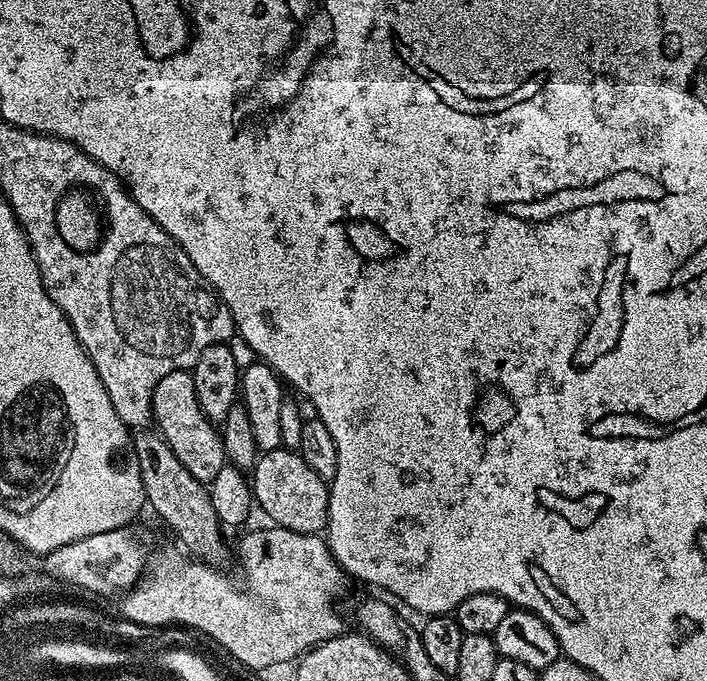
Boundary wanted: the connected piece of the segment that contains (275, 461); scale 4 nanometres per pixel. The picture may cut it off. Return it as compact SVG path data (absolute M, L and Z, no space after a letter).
M281 446L263 453L250 473L250 483L259 511L261 508L275 527L302 534L320 534L327 529L329 481L314 474L299 451Z

